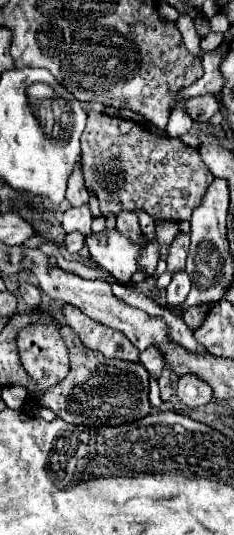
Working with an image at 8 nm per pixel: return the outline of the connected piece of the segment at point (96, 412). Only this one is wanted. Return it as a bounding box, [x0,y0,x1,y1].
[41,326,151,426]

